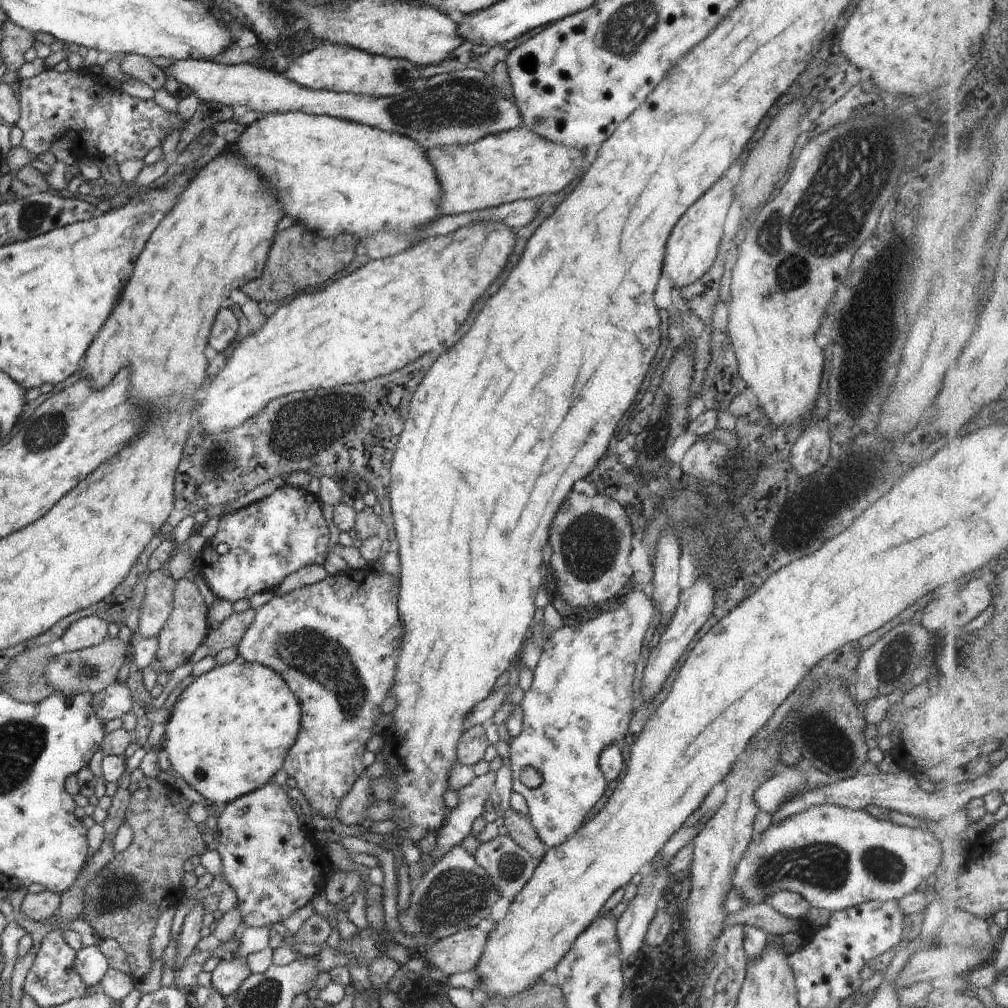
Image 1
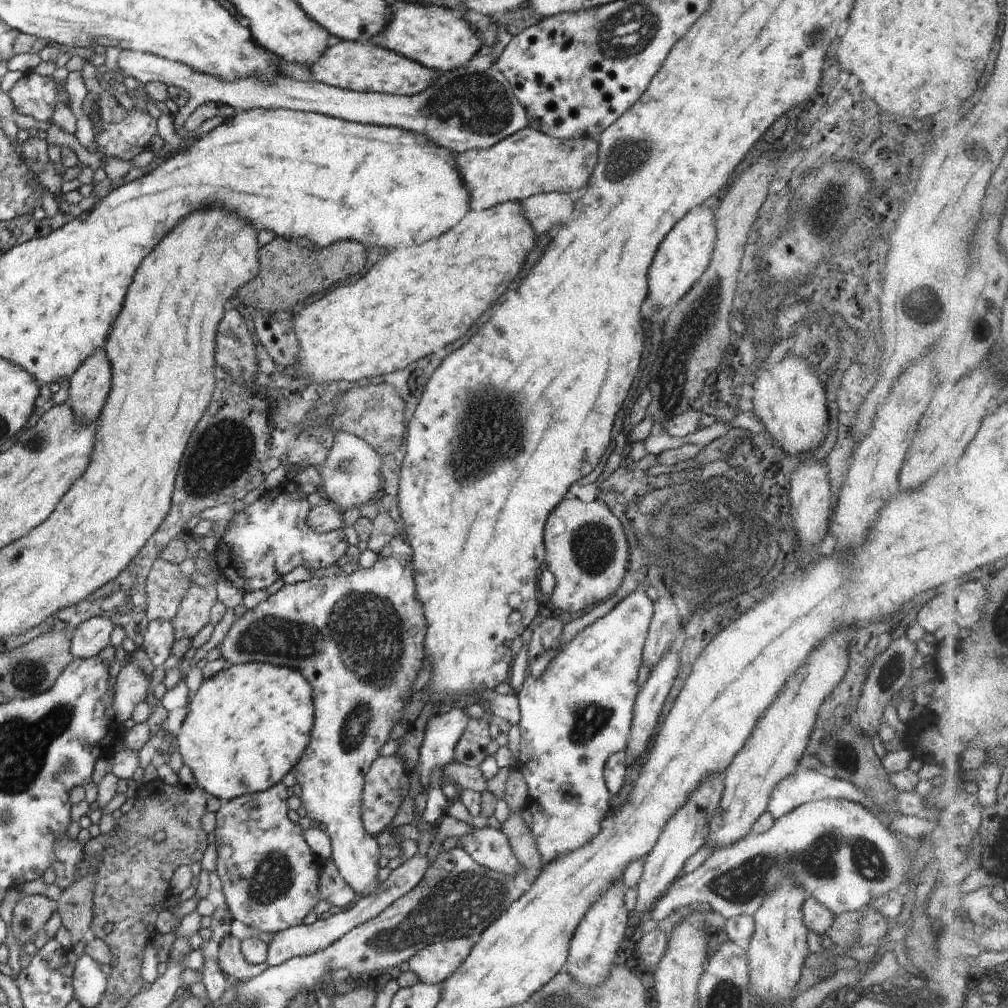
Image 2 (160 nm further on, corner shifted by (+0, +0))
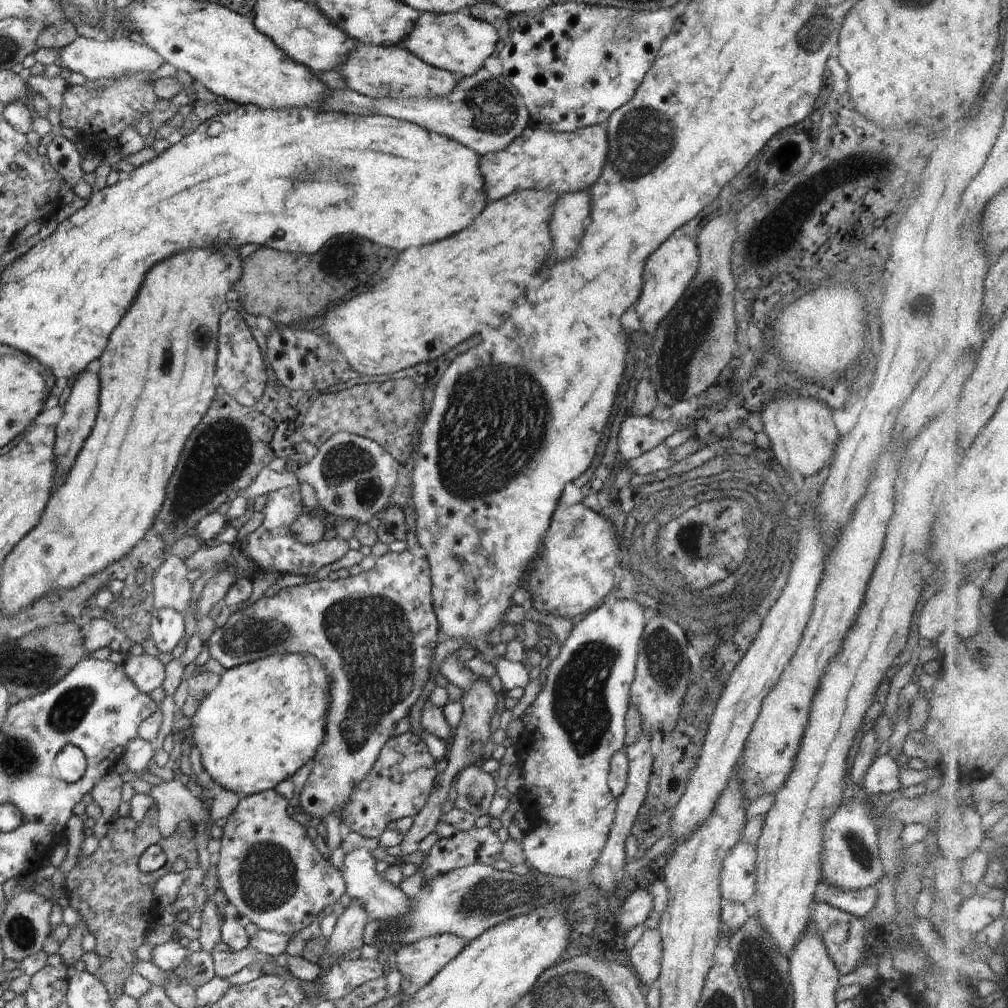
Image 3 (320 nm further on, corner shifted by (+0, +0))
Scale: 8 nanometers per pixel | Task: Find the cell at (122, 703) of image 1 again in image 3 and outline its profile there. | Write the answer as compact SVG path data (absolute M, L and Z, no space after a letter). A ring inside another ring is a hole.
M148 653L126 656L123 666L126 676L144 694L154 692L164 682L165 662Z

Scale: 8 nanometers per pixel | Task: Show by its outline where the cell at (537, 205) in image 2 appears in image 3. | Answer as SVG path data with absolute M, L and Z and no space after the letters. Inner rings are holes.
M578 191L559 195L550 221L554 254L560 262L570 258L584 236L584 220L590 216L590 192Z

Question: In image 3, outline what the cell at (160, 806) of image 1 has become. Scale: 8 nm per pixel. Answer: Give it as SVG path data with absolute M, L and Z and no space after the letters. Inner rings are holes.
M156 804L150 807L148 814L142 822L136 822L132 817L120 817L111 826L107 834L99 841L96 852L78 861L72 868L70 873L65 877L66 896L69 899L69 907L72 907L78 917L81 917L87 924L87 930L95 936L95 948L93 952L98 954L100 966L93 973L98 980L107 988L108 994L112 1002L117 996L120 996L124 990L124 980L132 974L133 963L138 959L136 957L136 949L144 943L146 932L155 926L159 911L154 908L157 902L154 902L153 888L156 882L165 874L172 871L172 864L176 858L184 858L189 869L198 867L198 851L196 851L195 824L188 822L180 822L170 837L163 837L157 825L158 809ZM159 844L167 856L167 861L160 870L143 873L137 865L138 858L144 850L150 845Z

